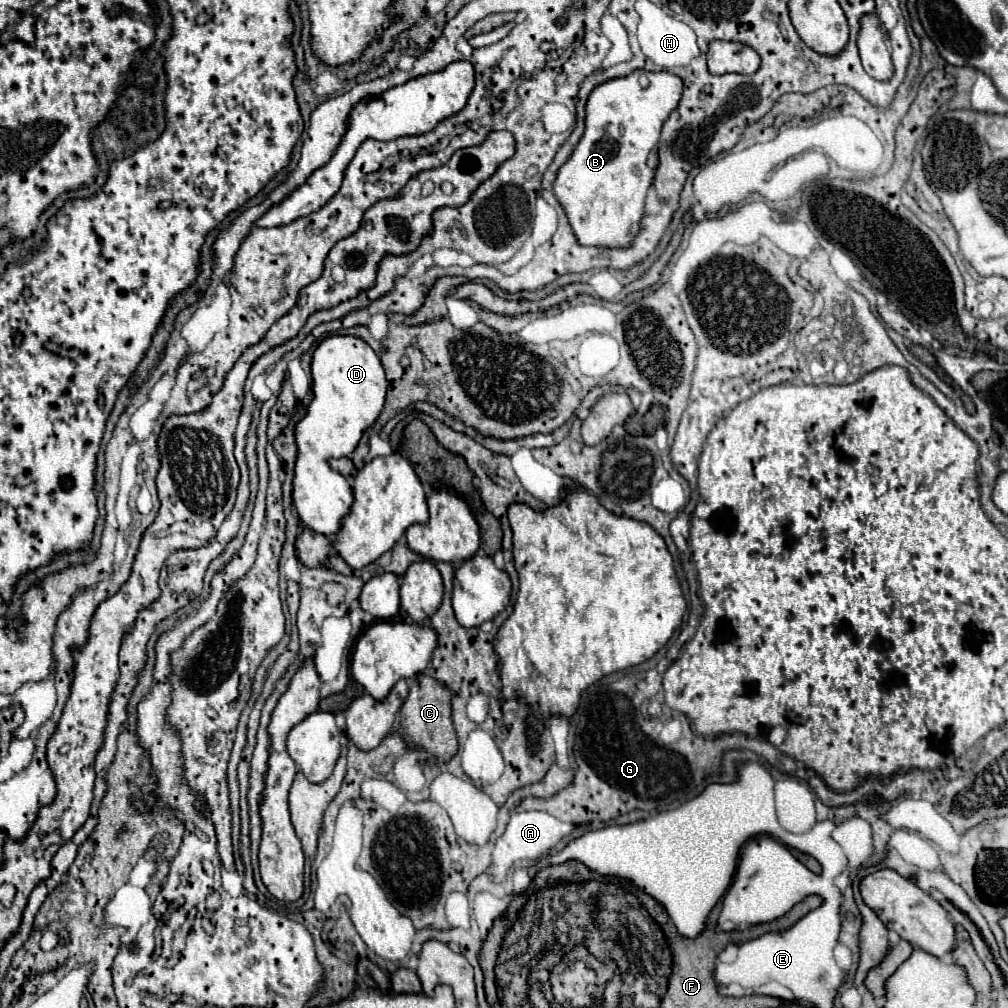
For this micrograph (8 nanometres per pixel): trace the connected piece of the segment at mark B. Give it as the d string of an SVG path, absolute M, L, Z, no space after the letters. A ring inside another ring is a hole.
M637 70L593 88L585 106L585 132L553 182L553 192L579 244L605 248L627 246L639 232L639 220L645 212L645 194L659 164L659 132L667 116L677 108L681 92L681 78L665 70ZM641 74L649 78L647 88L639 84Z

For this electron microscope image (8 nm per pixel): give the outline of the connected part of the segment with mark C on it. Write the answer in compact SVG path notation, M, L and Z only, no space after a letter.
M421 672L417 674L415 686L409 686L409 696L401 706L401 728L409 736L409 740L425 748L435 760L451 760L457 752L457 734L451 722L451 692L443 684L437 684L433 676Z

